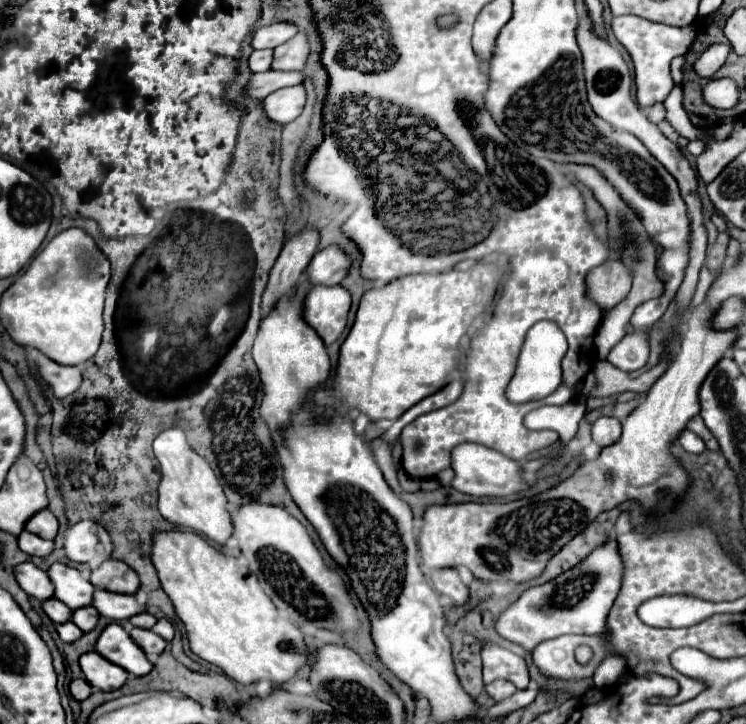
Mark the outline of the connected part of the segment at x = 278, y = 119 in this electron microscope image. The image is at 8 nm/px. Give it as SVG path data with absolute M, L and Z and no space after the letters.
M294 85L294 87L278 89L272 95L268 95L262 101L262 109L270 121L286 125L302 113L304 103L306 103L304 85Z

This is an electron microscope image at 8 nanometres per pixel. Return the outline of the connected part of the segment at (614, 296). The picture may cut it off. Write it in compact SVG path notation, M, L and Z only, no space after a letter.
M608 259L586 275L586 295L602 309L602 315L616 307L628 295L630 287L632 277L618 259Z

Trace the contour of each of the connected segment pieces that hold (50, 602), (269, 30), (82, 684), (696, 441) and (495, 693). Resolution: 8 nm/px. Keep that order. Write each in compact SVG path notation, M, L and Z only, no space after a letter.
M46 599L42 603L42 609L52 619L52 623L62 623L62 621L70 619L70 609L58 599Z
M274 23L268 27L260 27L252 35L252 49L276 49L298 33L296 25L290 23Z
M72 679L70 681L70 693L76 701L82 701L90 695L90 685L84 679Z
M684 430L678 438L678 443L685 449L688 453L694 453L694 455L700 455L706 447L704 447L704 441L694 435L692 431Z
M494 681L490 685L486 685L486 693L494 699L494 701L502 701L510 695L516 693L516 687L510 681Z

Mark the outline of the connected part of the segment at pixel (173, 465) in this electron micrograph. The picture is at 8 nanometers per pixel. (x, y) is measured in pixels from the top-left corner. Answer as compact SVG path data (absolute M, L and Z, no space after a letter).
M168 427L160 431L152 447L162 471L158 485L158 509L162 517L180 527L188 527L190 531L204 535L218 545L224 545L232 533L232 523L226 507L228 501L210 463L190 447L186 433L180 427Z

